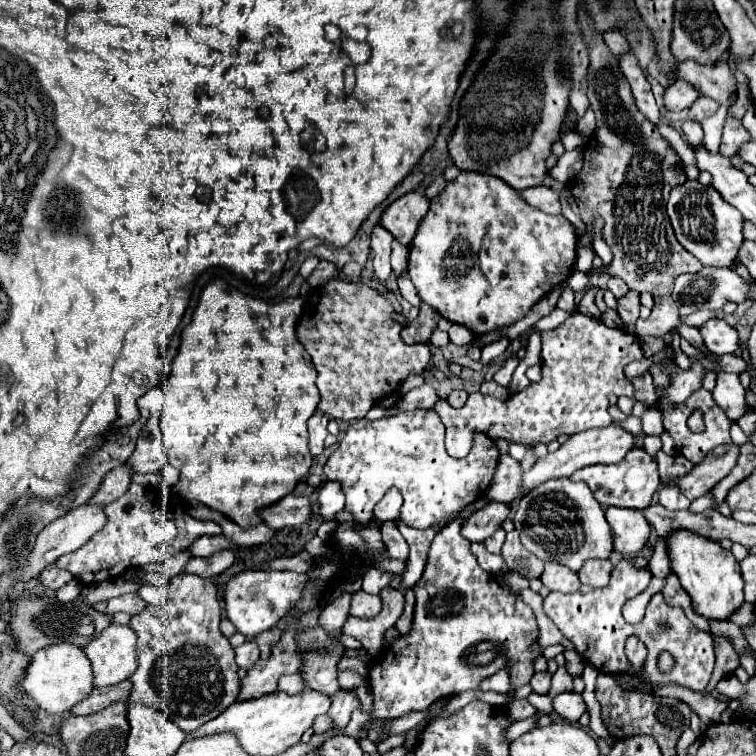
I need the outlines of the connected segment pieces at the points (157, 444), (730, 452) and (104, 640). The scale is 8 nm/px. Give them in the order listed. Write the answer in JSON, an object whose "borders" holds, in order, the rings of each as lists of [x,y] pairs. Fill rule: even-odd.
{"borders":[[[[151,416],[141,430],[141,436],[137,440],[137,448],[131,454],[131,458],[127,460],[127,466],[133,472],[151,474],[151,472],[159,472],[165,464],[167,464],[167,454],[165,454],[163,440],[161,440],[159,418]]],[[[729,442],[709,452],[709,456],[701,464],[697,464],[693,472],[683,476],[681,480],[675,480],[681,486],[681,492],[689,500],[695,500],[703,496],[707,490],[711,490],[719,480],[723,480],[733,470],[739,458],[739,448],[741,446]]],[[[109,624],[83,650],[93,666],[93,686],[119,684],[137,668],[135,636],[129,626]]]]}

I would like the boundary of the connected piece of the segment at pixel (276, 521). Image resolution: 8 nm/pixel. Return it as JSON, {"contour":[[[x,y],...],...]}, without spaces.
{"contour":[[[287,494],[279,502],[267,506],[267,508],[261,508],[259,512],[261,512],[259,514],[261,522],[267,524],[273,530],[279,530],[279,528],[285,528],[285,526],[295,528],[295,526],[309,520],[309,516],[311,516],[311,500]]]}

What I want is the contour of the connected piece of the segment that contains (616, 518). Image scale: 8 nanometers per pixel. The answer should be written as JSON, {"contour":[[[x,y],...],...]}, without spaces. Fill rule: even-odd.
{"contour":[[[609,508],[609,526],[613,534],[613,550],[623,556],[639,552],[647,544],[651,532],[651,526],[641,512],[625,508]]]}

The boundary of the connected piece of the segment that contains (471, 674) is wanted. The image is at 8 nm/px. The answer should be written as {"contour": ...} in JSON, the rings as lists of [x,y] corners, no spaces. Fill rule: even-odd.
{"contour":[[[457,518],[453,522],[449,522],[437,536],[435,540],[431,542],[431,550],[429,550],[429,558],[427,558],[427,564],[425,564],[425,570],[423,570],[423,576],[421,580],[413,586],[413,592],[415,592],[415,616],[413,616],[413,624],[411,624],[411,630],[409,634],[405,636],[399,636],[391,646],[387,646],[387,652],[383,652],[383,658],[375,660],[371,664],[371,670],[369,670],[369,686],[371,686],[371,692],[373,692],[373,708],[375,708],[375,716],[377,718],[397,718],[397,716],[403,716],[405,712],[411,712],[411,710],[425,710],[427,706],[431,706],[433,702],[437,702],[439,698],[449,698],[451,694],[455,692],[463,692],[463,690],[471,690],[471,688],[477,688],[485,678],[493,676],[499,668],[503,668],[503,664],[507,660],[513,658],[513,686],[519,688],[523,684],[527,684],[533,676],[533,660],[539,656],[539,650],[535,646],[535,640],[537,640],[537,622],[535,622],[535,614],[533,610],[513,592],[507,592],[503,590],[499,584],[495,586],[495,578],[489,576],[479,564],[477,564],[477,558],[471,554],[471,542],[467,538],[461,536],[461,528],[463,528],[463,522],[467,518]]]}

